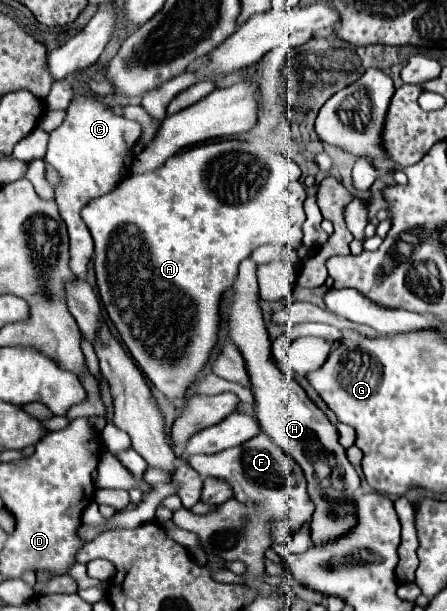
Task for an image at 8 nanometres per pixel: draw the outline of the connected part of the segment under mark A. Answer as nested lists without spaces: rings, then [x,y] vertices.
[[[222,140],[222,142],[214,142],[214,144],[194,146],[190,150],[184,150],[180,154],[172,156],[170,160],[166,160],[166,164],[162,164],[160,168],[156,168],[152,172],[128,176],[114,192],[106,194],[102,198],[94,198],[82,208],[82,220],[86,222],[88,230],[92,232],[94,242],[96,242],[94,268],[96,268],[96,282],[98,282],[98,290],[100,290],[104,308],[106,308],[110,320],[114,322],[114,326],[118,328],[126,348],[130,350],[130,354],[134,356],[134,360],[138,362],[142,372],[146,374],[146,378],[170,400],[184,398],[188,386],[194,384],[196,376],[202,372],[202,368],[210,360],[210,354],[218,340],[220,300],[222,300],[222,294],[234,284],[234,280],[238,276],[238,264],[244,258],[248,258],[262,244],[280,244],[280,246],[288,246],[292,250],[298,250],[304,244],[302,242],[302,224],[304,224],[302,202],[306,198],[306,190],[304,190],[304,184],[300,182],[302,172],[298,168],[298,164],[280,152],[268,152],[266,156],[256,156],[256,154],[250,154],[248,150],[244,150],[244,146],[246,146],[246,142],[242,142],[242,140]]]

